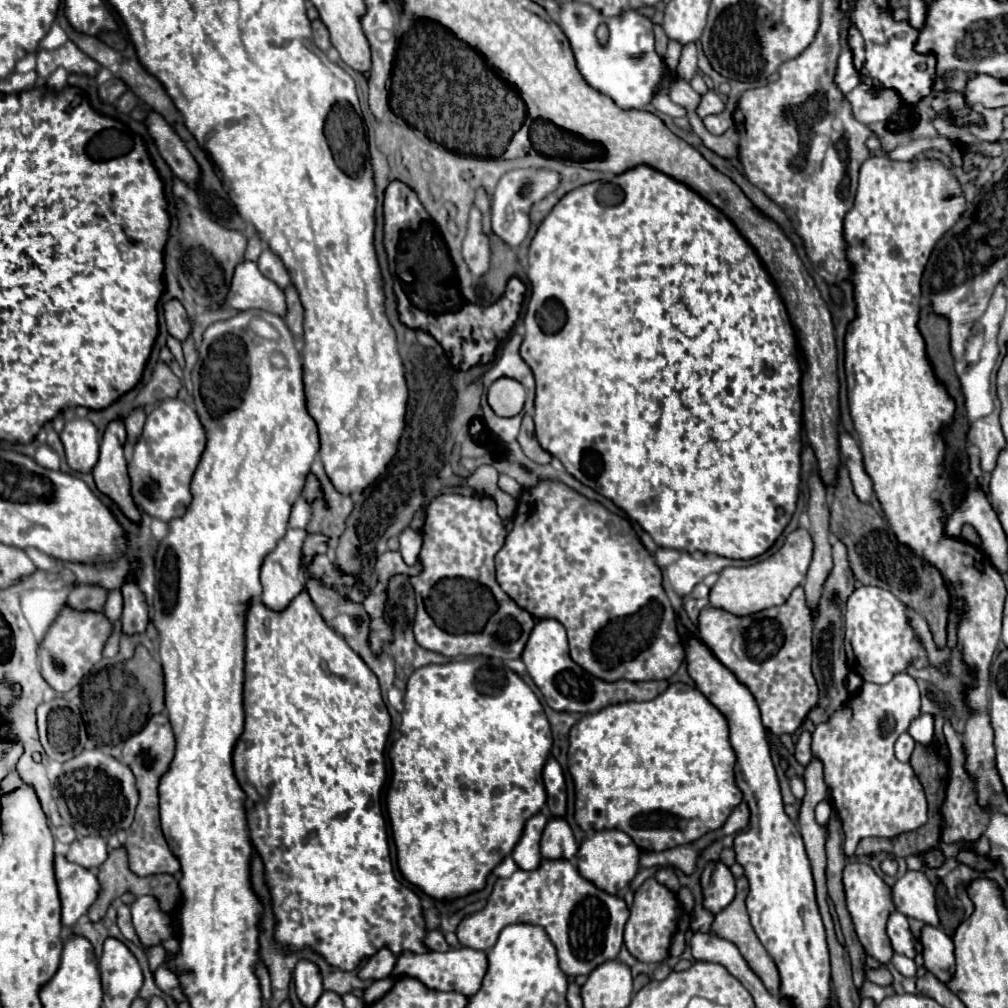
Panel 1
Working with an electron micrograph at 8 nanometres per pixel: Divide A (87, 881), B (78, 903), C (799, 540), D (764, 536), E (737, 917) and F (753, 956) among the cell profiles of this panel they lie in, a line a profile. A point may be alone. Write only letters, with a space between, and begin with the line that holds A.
A B
C
D
E F

